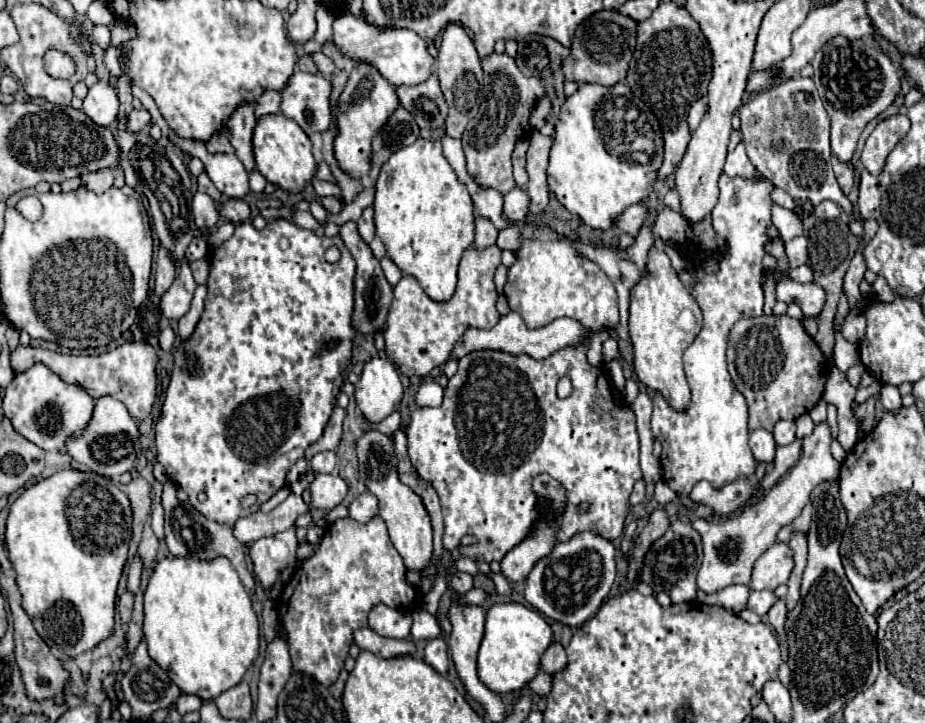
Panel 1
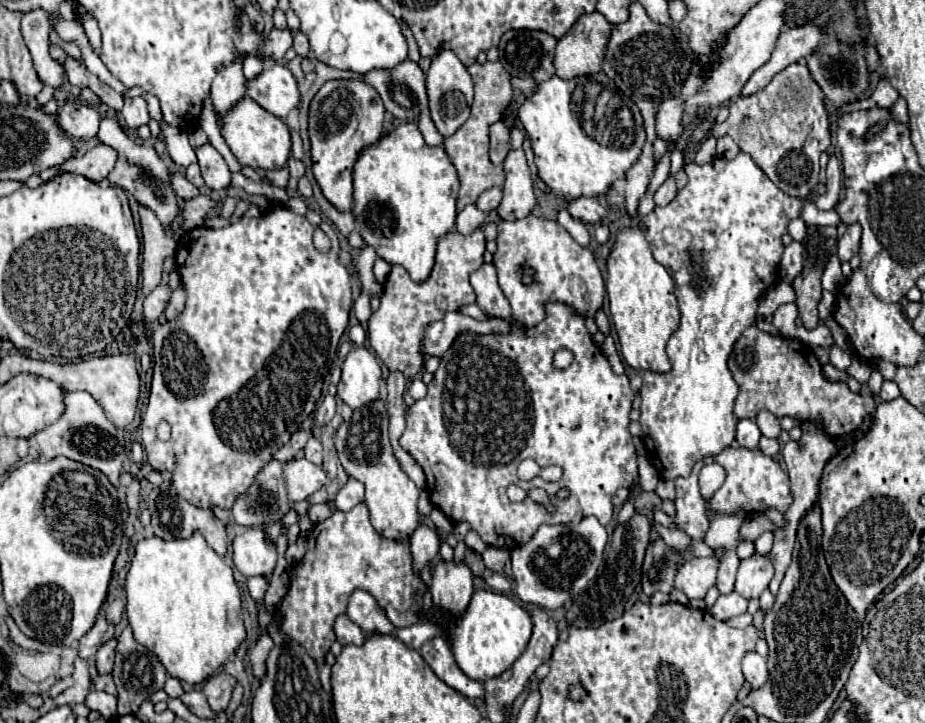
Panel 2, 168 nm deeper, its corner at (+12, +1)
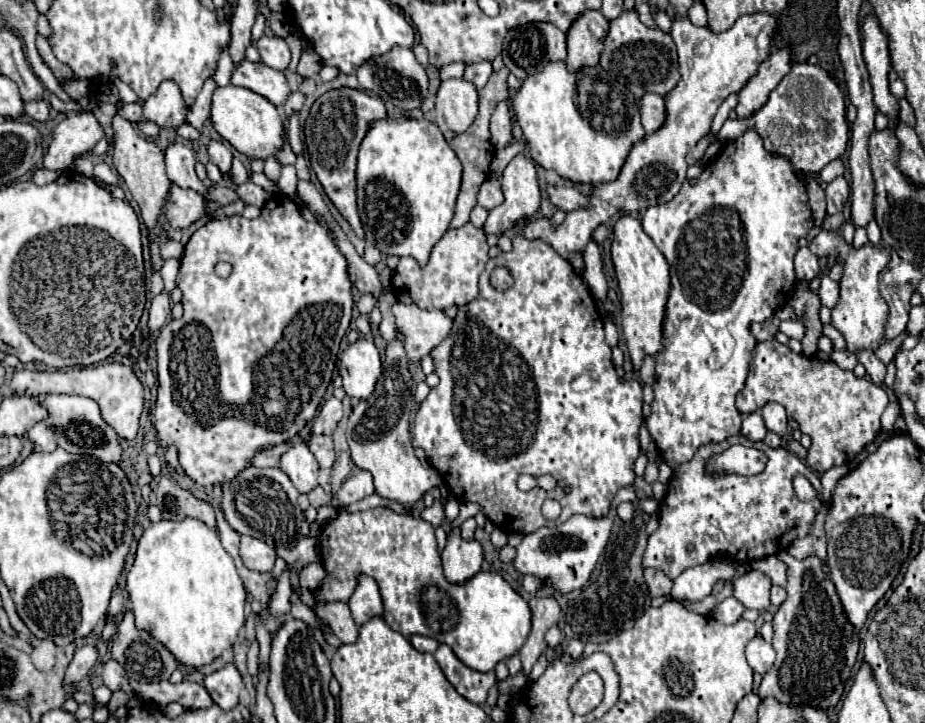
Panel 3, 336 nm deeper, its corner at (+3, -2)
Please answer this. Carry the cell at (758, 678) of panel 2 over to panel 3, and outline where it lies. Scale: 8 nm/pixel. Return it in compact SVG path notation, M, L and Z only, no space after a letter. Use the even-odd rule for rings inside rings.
M759 634L755 638L751 638L751 642L747 642L747 662L749 666L759 672L765 674L773 662L775 662L775 650L769 642L765 642Z

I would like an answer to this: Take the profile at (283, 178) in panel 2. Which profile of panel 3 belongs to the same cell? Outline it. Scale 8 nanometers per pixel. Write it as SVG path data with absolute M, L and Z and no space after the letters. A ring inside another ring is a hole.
M285 118L285 126L283 126L283 130L285 130L285 134L283 134L285 146L277 152L277 156L279 156L279 160L281 160L281 164L283 164L283 166L287 166L287 164L293 164L293 162L295 162L295 154L293 154L293 150L291 150L291 146L289 146L289 140L287 140L287 126L289 126L289 118Z

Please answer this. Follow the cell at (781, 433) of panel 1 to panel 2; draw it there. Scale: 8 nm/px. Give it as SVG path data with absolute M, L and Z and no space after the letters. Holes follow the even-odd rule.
M760 411L758 417L756 417L756 423L758 423L758 427L760 427L760 431L762 431L764 437L778 439L782 427L780 427L780 421L778 421L776 415L772 415L770 411Z

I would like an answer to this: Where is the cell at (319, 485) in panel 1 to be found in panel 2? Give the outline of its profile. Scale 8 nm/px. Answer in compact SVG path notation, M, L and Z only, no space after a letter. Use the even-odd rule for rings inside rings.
M308 459L286 461L284 477L286 477L286 489L290 501L306 501L328 483L326 473Z

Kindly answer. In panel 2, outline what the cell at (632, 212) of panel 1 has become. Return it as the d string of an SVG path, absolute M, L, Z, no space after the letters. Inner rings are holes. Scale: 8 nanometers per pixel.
M580 197L568 203L568 211L574 219L580 219L582 223L592 223L592 225L602 223L604 217L608 215L606 207L600 205L598 199L588 199L588 197Z

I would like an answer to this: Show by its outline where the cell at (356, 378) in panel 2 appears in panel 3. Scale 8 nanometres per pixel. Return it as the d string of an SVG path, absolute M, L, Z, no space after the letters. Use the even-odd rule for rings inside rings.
M359 338L349 344L339 360L343 390L357 400L367 400L381 376L381 356L373 338Z

